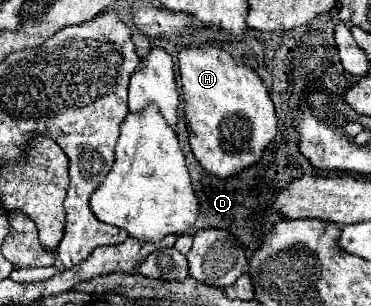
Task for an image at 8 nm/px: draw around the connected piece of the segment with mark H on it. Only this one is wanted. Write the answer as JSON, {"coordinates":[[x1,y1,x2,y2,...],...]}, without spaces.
{"coordinates":[[212,45,182,49,178,67,190,147,200,165,208,173,226,179,260,161,262,151,276,135,276,113,258,73]]}

